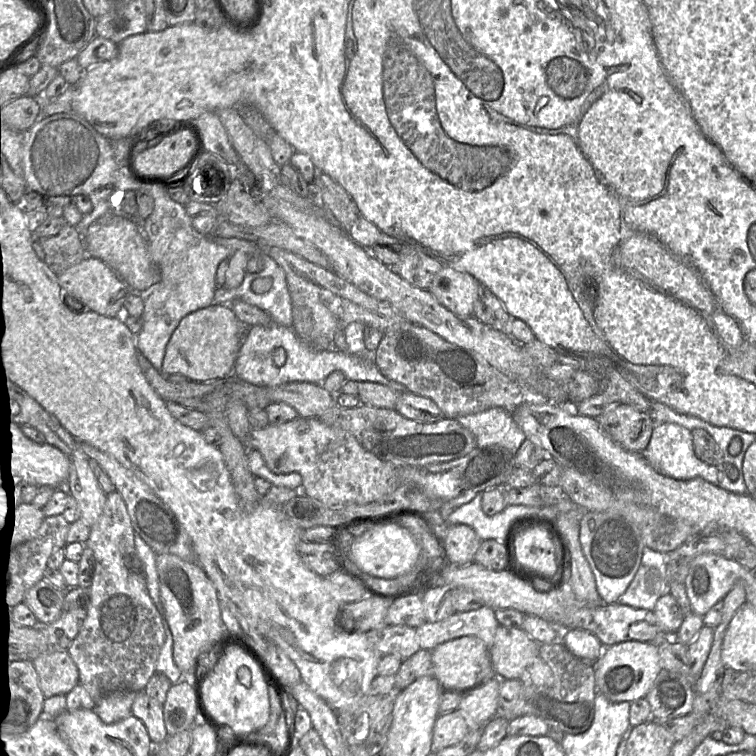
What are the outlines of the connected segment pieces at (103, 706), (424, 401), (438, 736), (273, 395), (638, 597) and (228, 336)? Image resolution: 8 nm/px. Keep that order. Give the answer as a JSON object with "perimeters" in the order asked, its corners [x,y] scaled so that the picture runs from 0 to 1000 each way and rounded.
{"perimeters":[[[[157,913],[136,919],[124,935],[126,943],[140,958],[155,956],[175,947],[175,933],[181,915]]],[[[542,517],[528,520],[522,541],[534,552],[560,560],[573,560],[590,553],[575,532]]],[[[604,938],[581,943],[573,960],[570,995],[577,996],[608,981],[622,966],[615,950]]],[[[385,505],[356,511],[357,532],[374,532],[388,538],[402,553],[422,550],[443,537],[443,524],[426,509],[407,505]]],[[[852,724],[845,751],[815,798],[864,808],[869,794],[882,784],[880,733]]],[[[280,402],[245,418],[229,439],[218,463],[212,492],[218,497],[241,496],[269,505],[308,493],[315,466],[327,435],[304,402]]]]}

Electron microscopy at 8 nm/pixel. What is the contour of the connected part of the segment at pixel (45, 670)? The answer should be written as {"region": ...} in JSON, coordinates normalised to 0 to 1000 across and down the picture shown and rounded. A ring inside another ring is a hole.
{"region":[[[90,861],[50,869],[53,909],[61,923],[89,919],[104,905],[104,889]]]}

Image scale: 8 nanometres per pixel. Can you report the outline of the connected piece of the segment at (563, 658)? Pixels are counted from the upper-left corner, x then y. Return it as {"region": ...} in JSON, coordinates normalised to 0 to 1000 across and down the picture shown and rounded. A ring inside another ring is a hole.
{"region":[[[739,847],[733,848],[730,851],[726,851],[726,852],[714,852],[713,853],[713,866],[712,868],[729,885],[731,899],[733,899],[731,906],[728,907],[728,909],[712,909],[712,907],[708,907],[702,903],[697,903],[694,901],[693,910],[688,915],[688,918],[685,919],[684,925],[679,925],[676,927],[669,927],[669,926],[660,927],[660,921],[659,921],[659,935],[657,935],[657,939],[656,939],[656,943],[655,943],[653,948],[667,950],[667,951],[673,954],[673,952],[677,952],[683,948],[688,948],[688,947],[692,947],[692,946],[706,946],[706,947],[710,947],[710,948],[716,950],[718,954],[721,954],[722,958],[728,963],[738,964],[738,966],[743,967],[747,971],[763,972],[763,971],[769,971],[769,970],[774,968],[780,962],[782,955],[784,952],[784,946],[786,946],[786,923],[787,923],[788,911],[787,911],[786,885],[782,880],[783,876],[778,876],[775,873],[770,873],[770,872],[759,868],[757,864],[754,864],[749,858],[749,856]]]}

